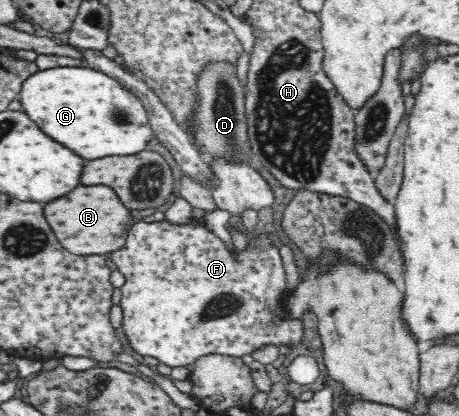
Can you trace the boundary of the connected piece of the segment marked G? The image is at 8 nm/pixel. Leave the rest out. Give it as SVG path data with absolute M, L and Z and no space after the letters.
M59 63L52 69L38 70L22 82L18 97L22 111L50 135L56 143L70 147L82 159L100 159L108 155L134 155L144 151L142 145L148 145L152 139L153 131L149 117L141 99L131 91L126 91L122 84L114 81L112 77L79 63Z

